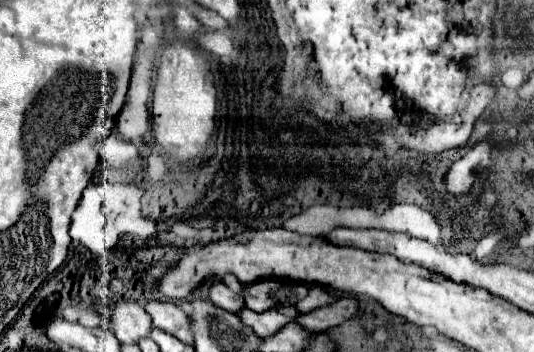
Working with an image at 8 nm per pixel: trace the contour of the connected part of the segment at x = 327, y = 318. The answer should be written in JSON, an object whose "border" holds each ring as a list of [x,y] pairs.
{"border":[[[341,298],[329,306],[315,308],[307,314],[299,314],[295,322],[303,326],[307,332],[325,332],[327,328],[333,328],[345,320],[349,320],[357,312],[357,300],[355,298]]]}

